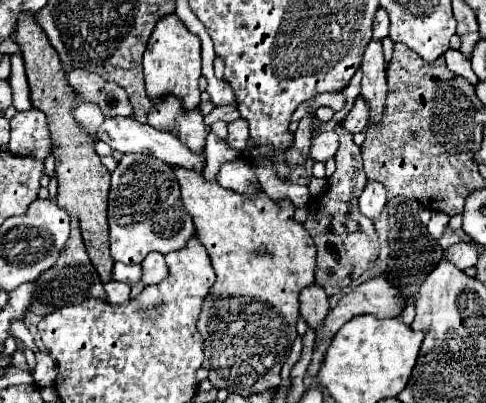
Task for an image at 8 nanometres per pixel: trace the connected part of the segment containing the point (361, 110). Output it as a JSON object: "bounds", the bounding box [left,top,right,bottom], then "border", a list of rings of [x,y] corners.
{"bounds":[343,97,369,135],"border":[[[359,97],[359,99],[355,101],[353,111],[351,111],[351,113],[347,115],[347,119],[343,121],[343,127],[345,127],[351,135],[355,135],[355,133],[365,131],[367,123],[369,123],[369,109],[365,109],[365,103],[363,103],[361,97]]]}

